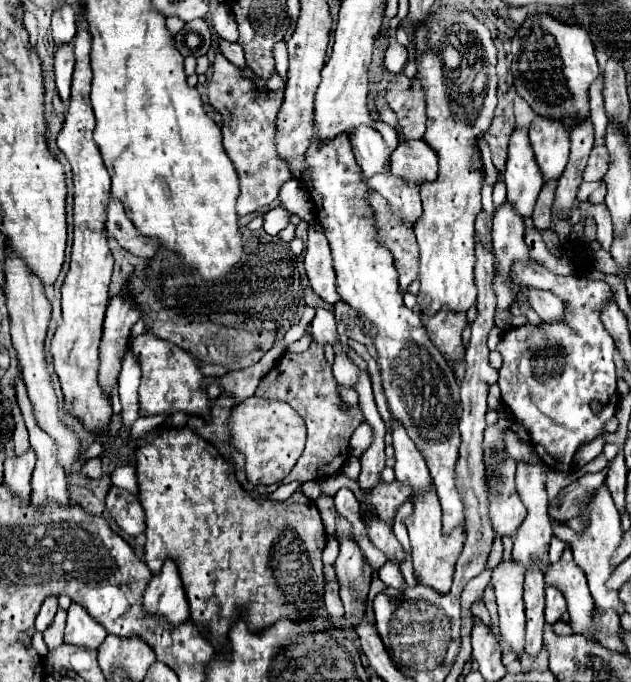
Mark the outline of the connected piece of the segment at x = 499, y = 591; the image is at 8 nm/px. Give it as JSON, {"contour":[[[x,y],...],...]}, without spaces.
{"contour":[[[502,560],[492,570],[492,586],[496,590],[500,632],[514,652],[524,650],[524,566],[516,560]]]}

